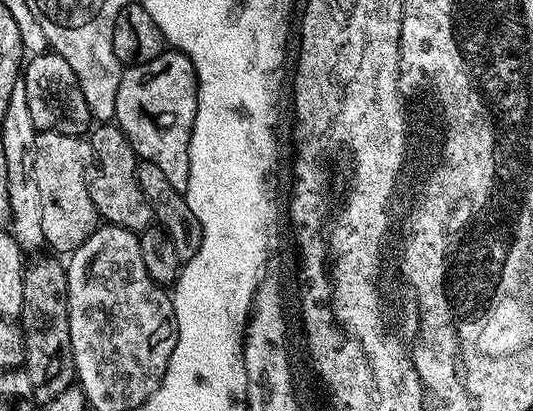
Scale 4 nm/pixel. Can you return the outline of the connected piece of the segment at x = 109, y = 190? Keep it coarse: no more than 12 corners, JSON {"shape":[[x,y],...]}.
{"shape":[[117,124],[88,140],[90,194],[105,224],[140,234],[155,220],[140,159]]}

